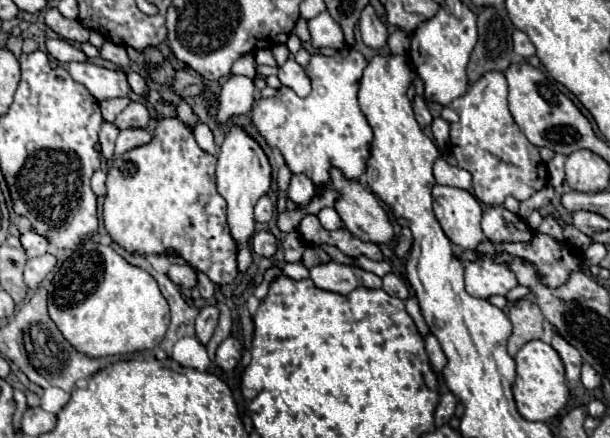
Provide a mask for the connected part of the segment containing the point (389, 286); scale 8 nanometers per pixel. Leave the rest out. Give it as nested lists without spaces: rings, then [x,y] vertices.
[[[386,274],[382,280],[384,280],[382,290],[384,290],[384,292],[388,292],[390,296],[396,296],[396,298],[400,298],[400,300],[406,300],[406,298],[410,296],[406,282],[404,282],[404,280],[400,280],[398,276],[394,276],[394,274]]]

